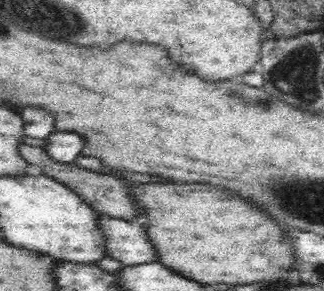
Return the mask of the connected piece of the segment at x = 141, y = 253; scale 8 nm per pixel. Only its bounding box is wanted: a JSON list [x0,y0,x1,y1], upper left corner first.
[98,215,156,266]

